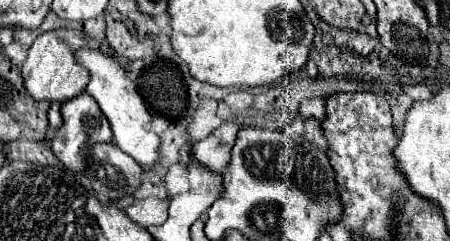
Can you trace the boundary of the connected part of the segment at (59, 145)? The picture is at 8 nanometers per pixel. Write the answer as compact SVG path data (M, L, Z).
M87 92L79 94L77 98L67 100L61 106L61 114L63 114L63 126L53 136L49 136L49 142L53 146L55 156L61 160L61 164L65 164L65 168L69 172L79 172L81 174L85 170L85 158L89 154L89 148L97 142L111 142L113 132L109 128L107 118L101 112L101 108L93 100L93 96L89 96Z

